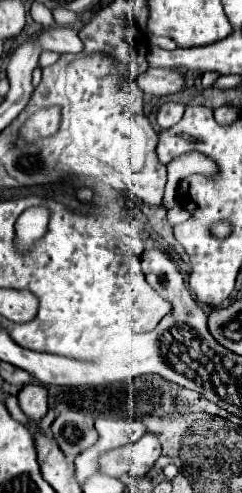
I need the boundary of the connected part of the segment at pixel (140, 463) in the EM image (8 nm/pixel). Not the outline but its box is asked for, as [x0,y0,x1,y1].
[101,433,161,477]

